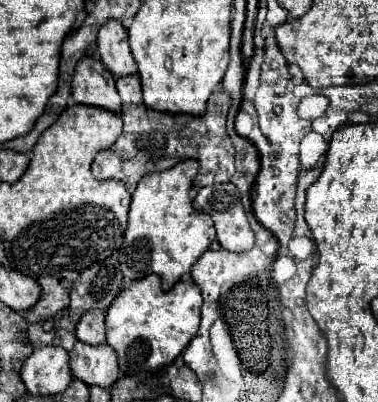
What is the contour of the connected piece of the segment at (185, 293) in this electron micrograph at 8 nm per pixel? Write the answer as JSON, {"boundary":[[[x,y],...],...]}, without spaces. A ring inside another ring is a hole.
{"boundary":[[[149,275],[145,279],[133,281],[127,289],[123,289],[105,315],[107,343],[117,353],[121,373],[129,375],[139,369],[155,371],[171,365],[199,329],[201,303],[201,291],[189,279],[179,281],[169,291],[163,291],[159,277]]]}

